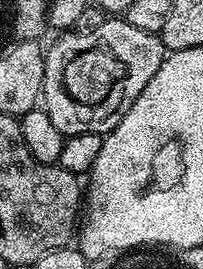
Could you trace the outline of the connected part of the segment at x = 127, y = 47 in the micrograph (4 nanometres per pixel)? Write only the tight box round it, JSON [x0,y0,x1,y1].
[42,18,166,138]

